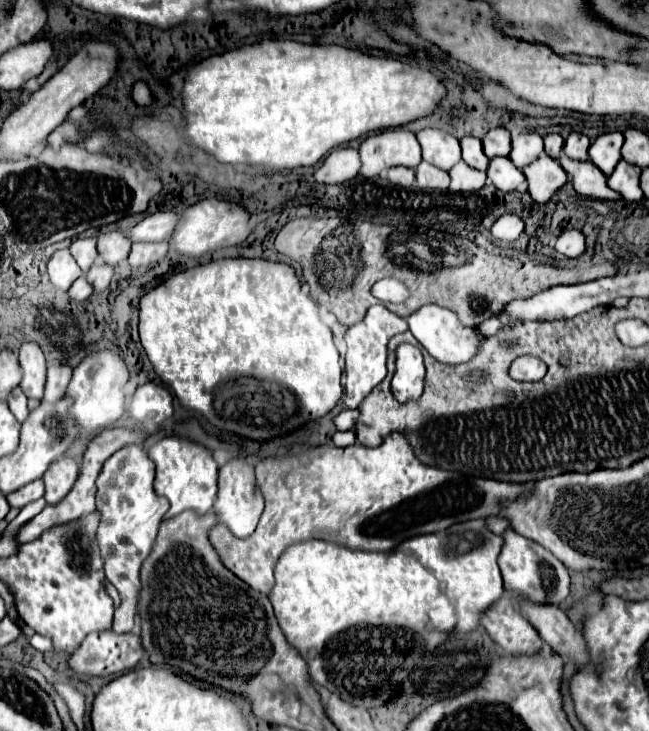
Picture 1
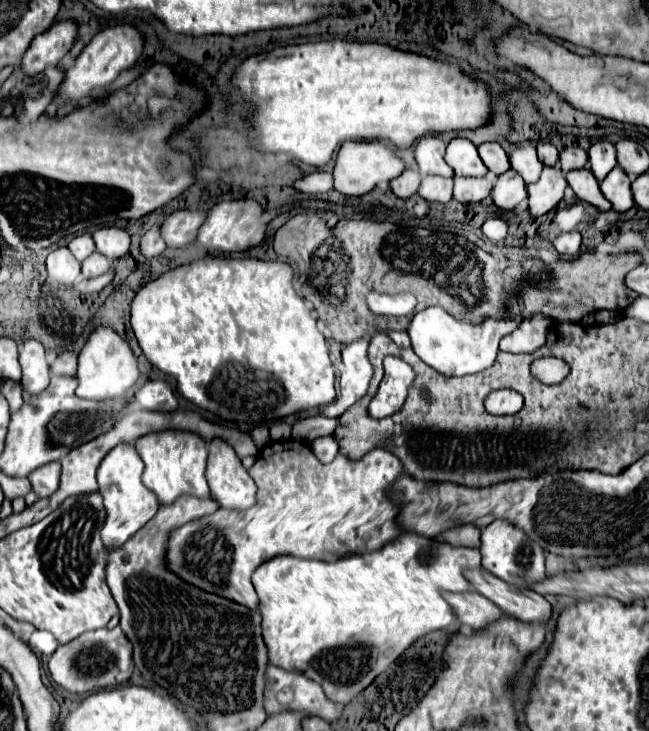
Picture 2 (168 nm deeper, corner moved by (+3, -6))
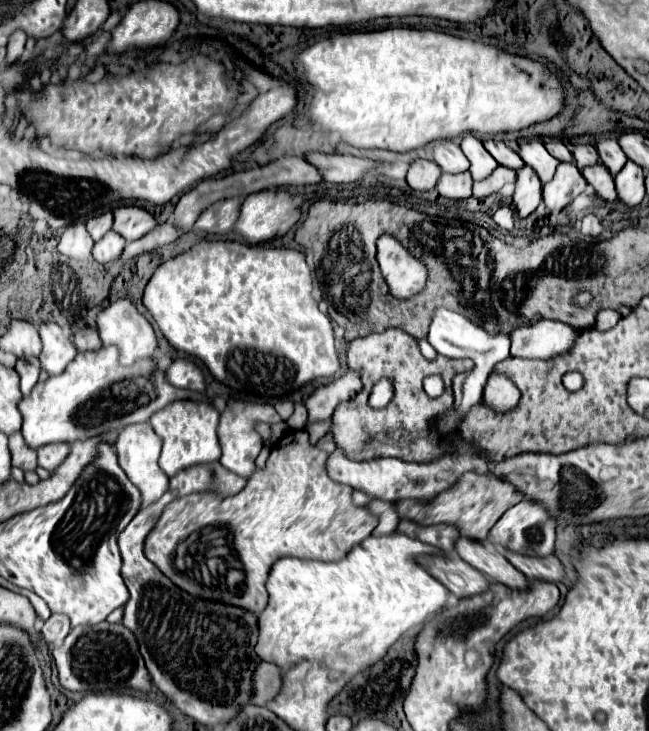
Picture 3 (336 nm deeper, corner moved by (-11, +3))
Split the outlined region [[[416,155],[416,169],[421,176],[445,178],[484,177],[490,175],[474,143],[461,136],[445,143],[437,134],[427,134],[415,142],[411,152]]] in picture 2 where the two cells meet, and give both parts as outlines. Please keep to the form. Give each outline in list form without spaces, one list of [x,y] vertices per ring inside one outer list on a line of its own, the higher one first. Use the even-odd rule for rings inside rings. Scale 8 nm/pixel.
[[[427,134],[415,142],[411,152],[416,155],[416,169],[421,176],[438,175],[454,178],[454,170],[445,161],[447,144],[437,134]]]
[[[461,136],[455,137],[445,151],[445,161],[454,170],[457,177],[484,177],[490,175],[482,162],[474,143]]]

